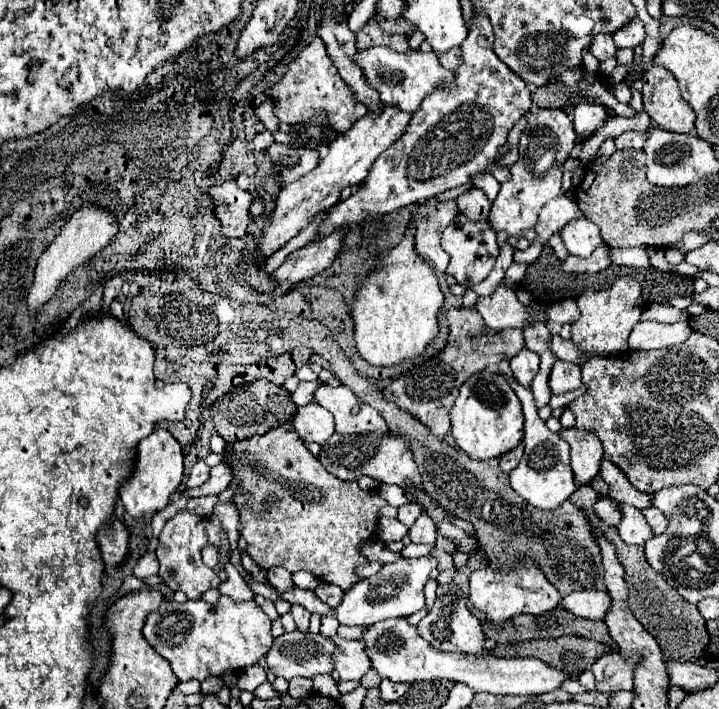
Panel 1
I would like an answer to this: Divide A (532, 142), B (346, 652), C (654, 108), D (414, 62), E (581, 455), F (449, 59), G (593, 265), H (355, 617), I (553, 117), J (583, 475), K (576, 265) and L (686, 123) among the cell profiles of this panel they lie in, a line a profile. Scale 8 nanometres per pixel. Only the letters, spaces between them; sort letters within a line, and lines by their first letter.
A I
B
C L
D
E J
F
G K
H

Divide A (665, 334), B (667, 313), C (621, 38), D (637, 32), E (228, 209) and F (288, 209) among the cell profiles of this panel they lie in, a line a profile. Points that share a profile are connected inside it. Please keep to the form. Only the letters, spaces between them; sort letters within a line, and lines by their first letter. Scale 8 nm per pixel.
A
B
C D
E
F

